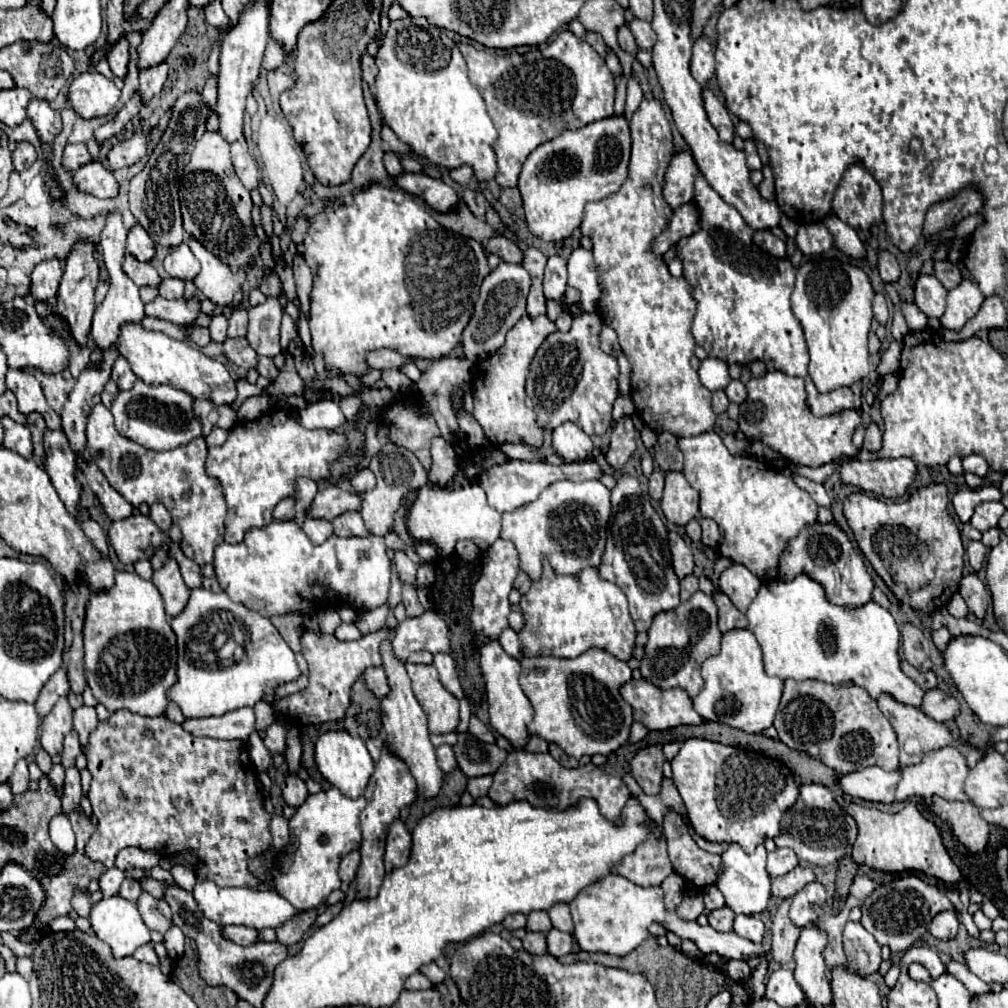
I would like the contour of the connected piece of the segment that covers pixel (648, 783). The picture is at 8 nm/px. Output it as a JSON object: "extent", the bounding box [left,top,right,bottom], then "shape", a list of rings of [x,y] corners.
{"extent":[631,746,663,794],"shape":[[[647,746],[631,760],[631,774],[645,794],[657,794],[663,778],[663,750],[661,746]]]}

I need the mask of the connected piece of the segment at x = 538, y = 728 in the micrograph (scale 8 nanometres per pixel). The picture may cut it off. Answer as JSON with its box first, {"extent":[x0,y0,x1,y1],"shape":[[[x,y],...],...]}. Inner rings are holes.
{"extent":[521,648,633,758],"shape":[[[591,648],[577,658],[537,656],[521,660],[521,688],[535,708],[535,718],[529,724],[529,734],[557,744],[573,758],[583,754],[611,754],[629,740],[633,722],[631,706],[621,698],[619,688],[629,682],[631,668],[605,650]],[[571,676],[571,704],[569,704]]]}

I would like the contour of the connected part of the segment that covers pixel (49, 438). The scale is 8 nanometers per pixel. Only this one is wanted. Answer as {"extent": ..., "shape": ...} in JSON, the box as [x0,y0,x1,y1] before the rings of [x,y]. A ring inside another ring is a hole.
{"extent":[45,430,81,514],"shape":[[[47,430],[45,432],[45,472],[49,474],[57,494],[65,502],[69,514],[79,512],[81,482],[75,474],[75,452],[69,446],[69,440],[63,432]]]}

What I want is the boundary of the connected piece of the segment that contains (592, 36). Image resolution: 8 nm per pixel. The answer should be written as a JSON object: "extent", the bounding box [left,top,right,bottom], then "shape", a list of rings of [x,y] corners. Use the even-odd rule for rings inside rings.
{"extent":[585,31,607,58],"shape":[[[587,31],[585,35],[585,40],[589,43],[593,48],[597,51],[597,53],[603,58],[606,58],[607,55],[607,46],[604,43],[603,39],[599,34],[595,34],[594,32]]]}

